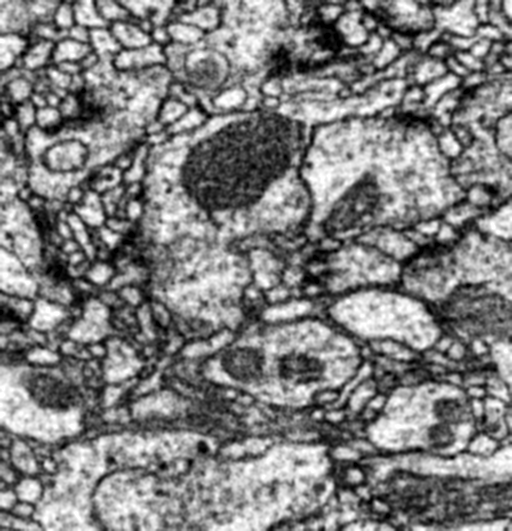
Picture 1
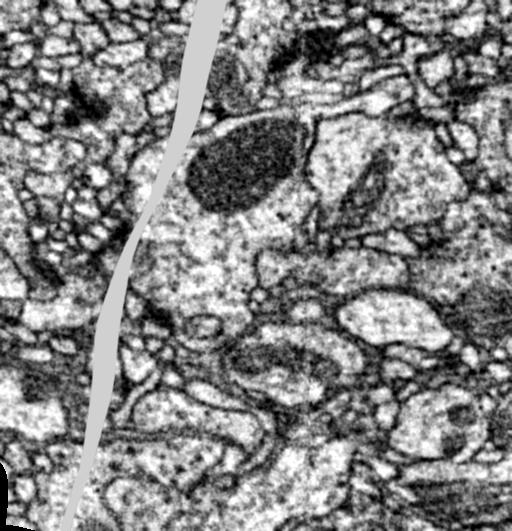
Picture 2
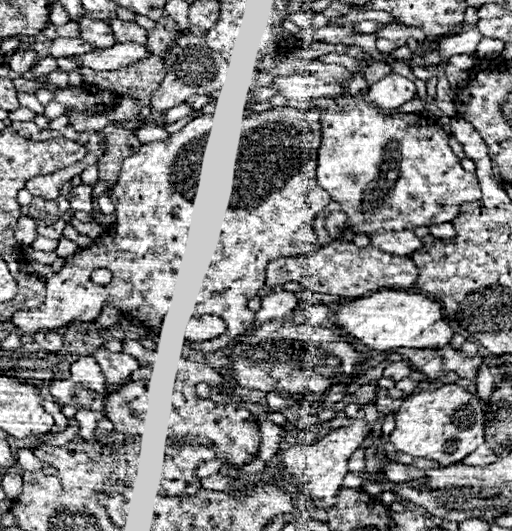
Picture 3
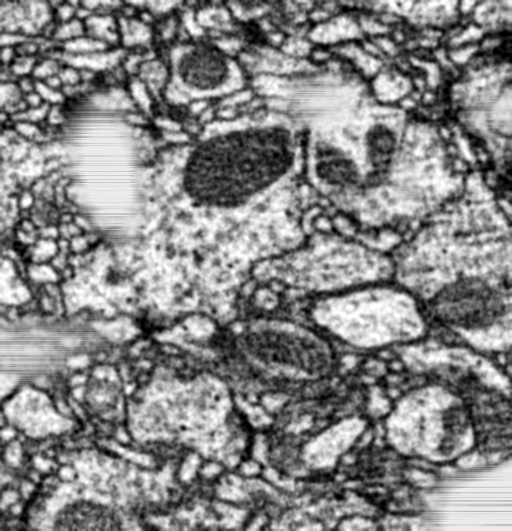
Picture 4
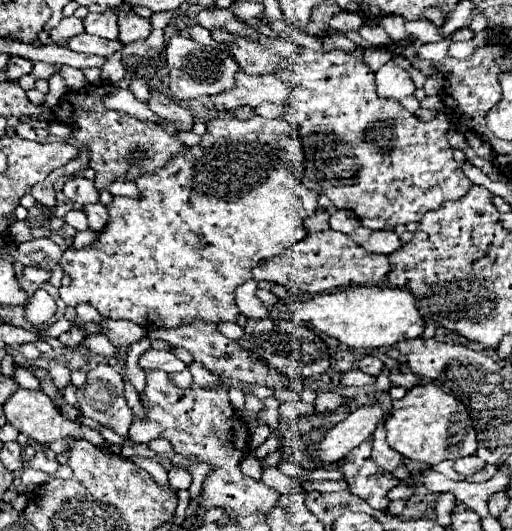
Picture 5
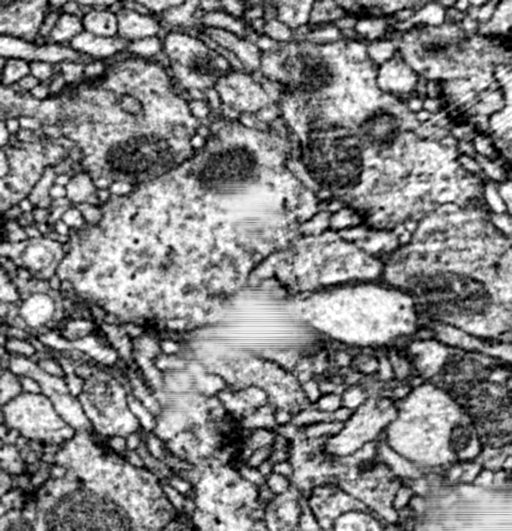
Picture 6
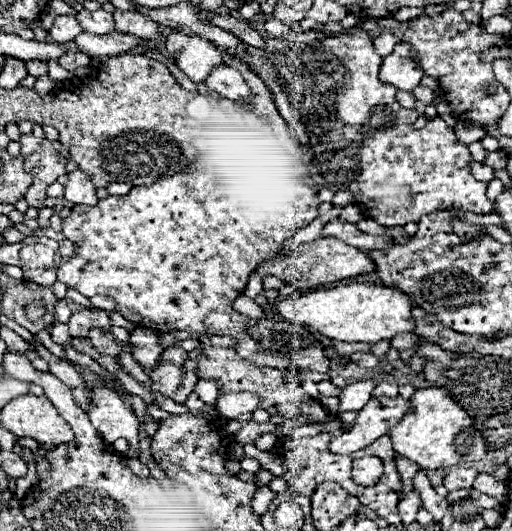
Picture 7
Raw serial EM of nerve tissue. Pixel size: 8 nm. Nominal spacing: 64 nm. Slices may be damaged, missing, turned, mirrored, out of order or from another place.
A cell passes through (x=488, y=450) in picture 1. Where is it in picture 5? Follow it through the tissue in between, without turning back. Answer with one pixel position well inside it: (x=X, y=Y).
(x=470, y=465)

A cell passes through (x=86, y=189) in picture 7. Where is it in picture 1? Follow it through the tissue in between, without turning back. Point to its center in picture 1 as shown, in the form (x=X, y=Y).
(x=90, y=209)

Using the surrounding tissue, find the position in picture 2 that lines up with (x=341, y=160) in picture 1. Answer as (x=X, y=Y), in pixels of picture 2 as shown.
(x=344, y=161)

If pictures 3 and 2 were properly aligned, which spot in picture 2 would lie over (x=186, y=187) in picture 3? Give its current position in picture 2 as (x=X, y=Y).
(x=206, y=191)

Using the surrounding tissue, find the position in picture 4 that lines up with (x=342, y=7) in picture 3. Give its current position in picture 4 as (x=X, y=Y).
(x=332, y=5)

